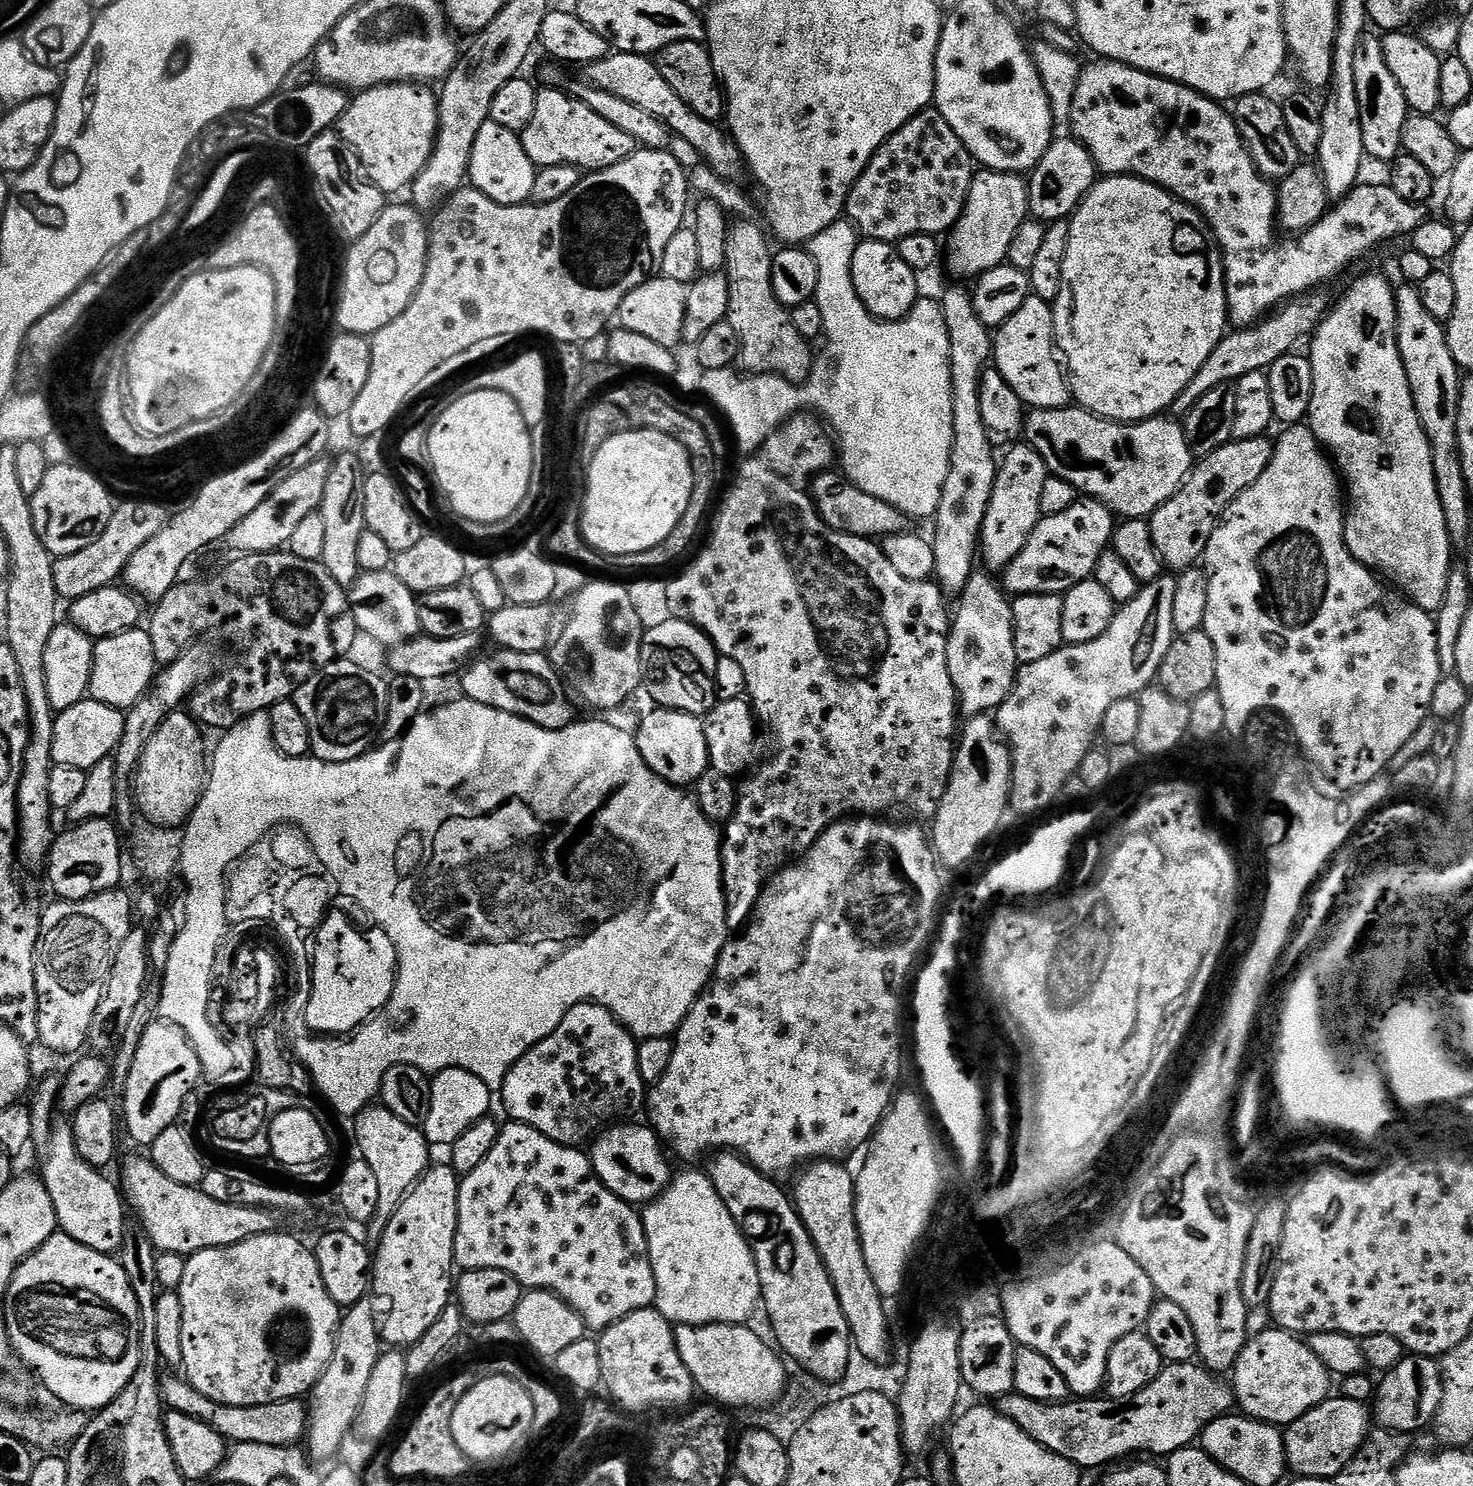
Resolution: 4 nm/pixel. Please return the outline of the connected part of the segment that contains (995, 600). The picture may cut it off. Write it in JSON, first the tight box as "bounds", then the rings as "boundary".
{"bounds":[948,571,1018,718],"boundary":[[[973,571],[966,590],[958,598],[948,634],[948,669],[954,682],[961,717],[971,718],[1000,708],[1012,692],[1018,671],[1014,650],[1012,600],[987,571]]]}

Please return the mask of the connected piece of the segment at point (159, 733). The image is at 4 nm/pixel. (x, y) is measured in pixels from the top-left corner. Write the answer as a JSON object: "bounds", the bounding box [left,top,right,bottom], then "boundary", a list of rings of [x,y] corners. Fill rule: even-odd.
{"bounds":[134,710,206,829],"boundary":[[[177,710],[164,719],[162,726],[158,726],[158,730],[150,738],[150,742],[146,742],[146,750],[142,754],[139,769],[134,777],[134,783],[136,783],[134,804],[139,815],[141,812],[145,816],[143,819],[153,824],[155,828],[183,829],[188,819],[192,817],[192,811],[198,806],[206,783],[206,752],[204,756],[203,734],[205,735],[201,725],[187,711]]]}

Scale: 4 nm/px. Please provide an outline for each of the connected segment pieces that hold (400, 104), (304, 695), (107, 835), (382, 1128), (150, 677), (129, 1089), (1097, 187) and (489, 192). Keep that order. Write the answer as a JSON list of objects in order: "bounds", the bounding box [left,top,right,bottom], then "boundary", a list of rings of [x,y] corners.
[{"bounds":[338,82,440,194],"boundary":[[[413,82],[363,89],[338,121],[339,134],[360,159],[364,175],[385,194],[405,191],[426,166],[436,144],[440,106],[437,93],[428,88]]]},{"bounds":[294,658,388,762],"boundary":[[[352,658],[335,660],[318,670],[302,686],[294,697],[302,718],[306,718],[306,726],[310,726],[311,755],[317,760],[326,762],[350,762],[364,755],[380,740],[380,731],[386,722],[386,690],[388,680],[375,676],[368,668],[355,664]]]},{"bounds":[46,819,120,900],"boundary":[[[111,819],[87,820],[85,824],[69,827],[69,832],[64,832],[52,841],[52,850],[48,853],[46,869],[48,880],[57,892],[60,900],[85,900],[103,892],[113,891],[120,880],[120,836],[116,833],[117,825]]]},{"bounds":[354,1106,430,1238],"boundary":[[[383,1106],[365,1108],[355,1117],[354,1124],[356,1124],[356,1144],[360,1147],[359,1155],[370,1166],[370,1170],[374,1170],[378,1178],[378,1214],[370,1225],[370,1231],[373,1232],[373,1237],[379,1238],[386,1230],[390,1218],[398,1210],[398,1206],[419,1182],[420,1177],[428,1171],[430,1145],[421,1129],[402,1122],[398,1114]]]},{"bounds":[88,627,158,708],"boundary":[[[143,627],[131,628],[129,632],[107,636],[95,641],[92,650],[92,673],[88,683],[91,699],[111,708],[133,708],[154,683],[158,665],[154,658],[154,646]]]},{"bounds":[122,1019,202,1146],"boundary":[[[157,1019],[149,1025],[142,1042],[138,1045],[138,1052],[134,1057],[134,1064],[130,1069],[129,1078],[122,1091],[124,1097],[124,1112],[122,1108],[122,1124],[128,1127],[128,1132],[144,1146],[150,1146],[162,1134],[162,1130],[173,1127],[188,1100],[188,1095],[196,1088],[196,1083],[201,1083],[202,1073],[200,1070],[200,1059],[194,1050],[194,1046],[188,1040],[188,1036],[182,1029],[167,1020]]]},{"bounds":[1051,176,1230,424],"boundary":[[[1104,176],[1097,179],[1080,201],[1070,217],[1068,229],[1070,238],[1066,242],[1066,258],[1062,262],[1062,286],[1058,290],[1058,298],[1051,301],[1051,306],[1054,318],[1054,344],[1059,355],[1066,361],[1071,399],[1087,412],[1107,420],[1119,420],[1121,424],[1134,424],[1167,413],[1178,398],[1178,394],[1186,390],[1190,378],[1194,378],[1194,374],[1202,370],[1206,358],[1214,354],[1214,346],[1218,346],[1218,342],[1230,328],[1228,295],[1224,289],[1224,262],[1220,259],[1220,247],[1212,237],[1212,231],[1204,221],[1204,215],[1197,208],[1191,208],[1186,202],[1170,195],[1166,189],[1159,188],[1149,180],[1137,176]]]},{"bounds":[468,119,537,204],"boundary":[[[490,119],[482,126],[482,130],[478,130],[478,138],[474,138],[474,150],[470,154],[468,180],[471,187],[486,194],[486,198],[499,204],[529,203],[537,171],[517,133],[498,126],[498,122]]]}]

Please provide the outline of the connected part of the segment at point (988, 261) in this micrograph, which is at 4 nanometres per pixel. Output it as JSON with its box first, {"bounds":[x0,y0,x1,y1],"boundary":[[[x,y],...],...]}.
{"bounds":[946,170,1029,278],"boundary":[[[980,170],[975,173],[972,185],[968,191],[968,197],[964,203],[964,209],[960,217],[956,219],[956,225],[950,230],[946,240],[946,260],[948,256],[948,268],[956,276],[969,276],[975,278],[997,268],[999,264],[1005,263],[1008,259],[1010,241],[1018,226],[1029,219],[1028,210],[1028,186],[1023,175],[1015,172],[993,172],[991,170]]]}

